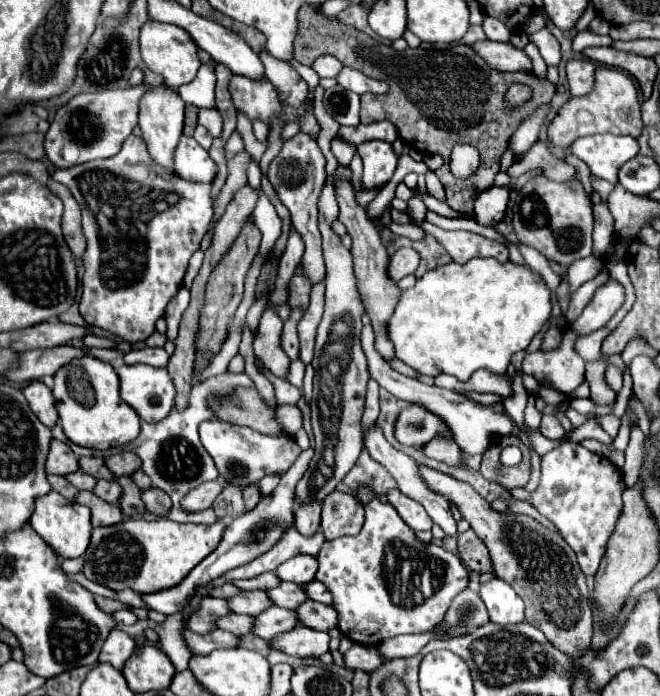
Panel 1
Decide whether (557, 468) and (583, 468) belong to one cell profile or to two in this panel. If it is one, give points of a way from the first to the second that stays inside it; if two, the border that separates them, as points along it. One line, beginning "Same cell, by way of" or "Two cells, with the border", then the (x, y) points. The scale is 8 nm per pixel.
Same cell, by way of (572, 471)

